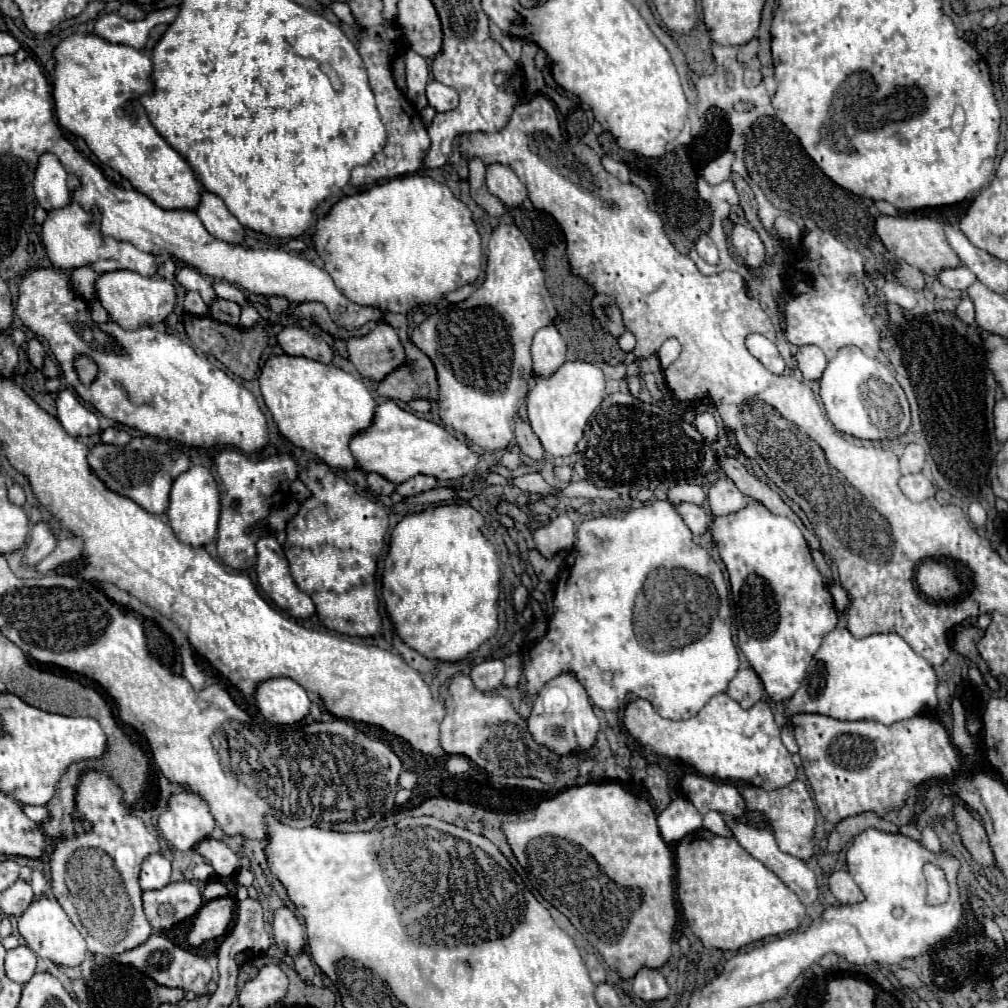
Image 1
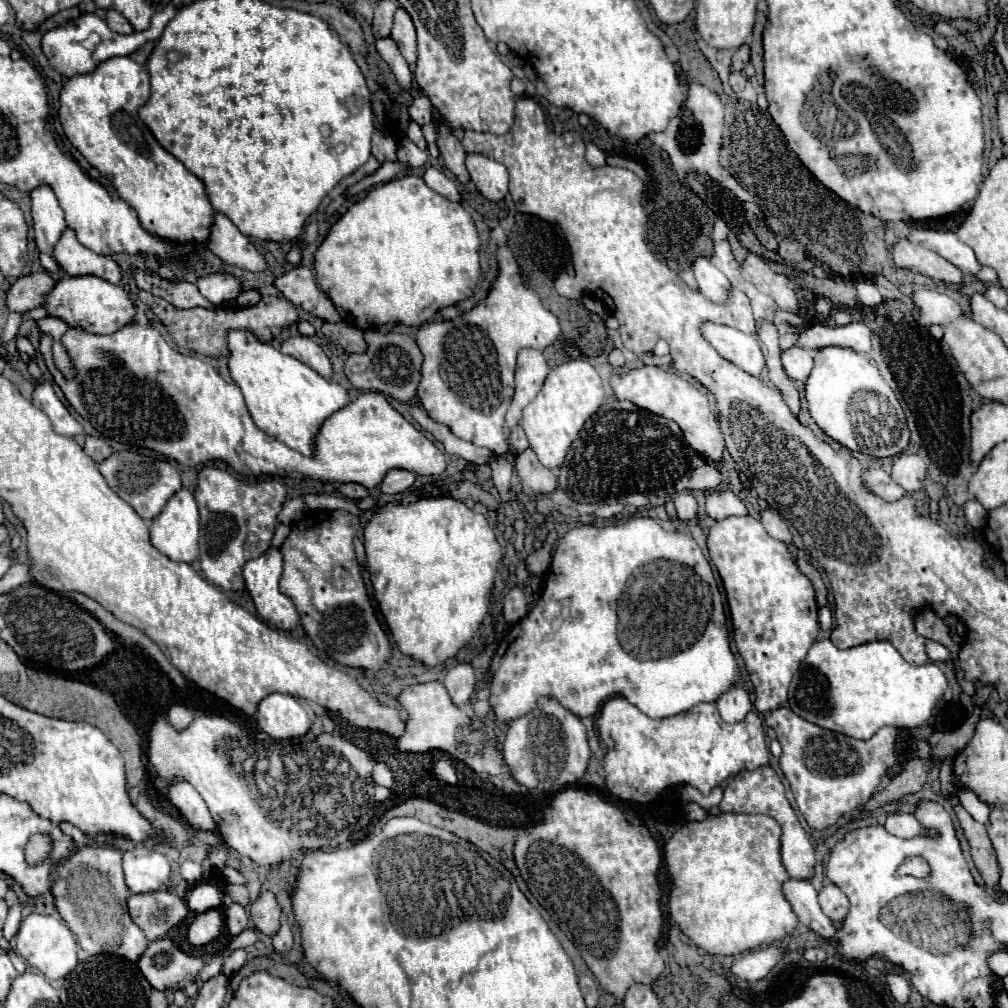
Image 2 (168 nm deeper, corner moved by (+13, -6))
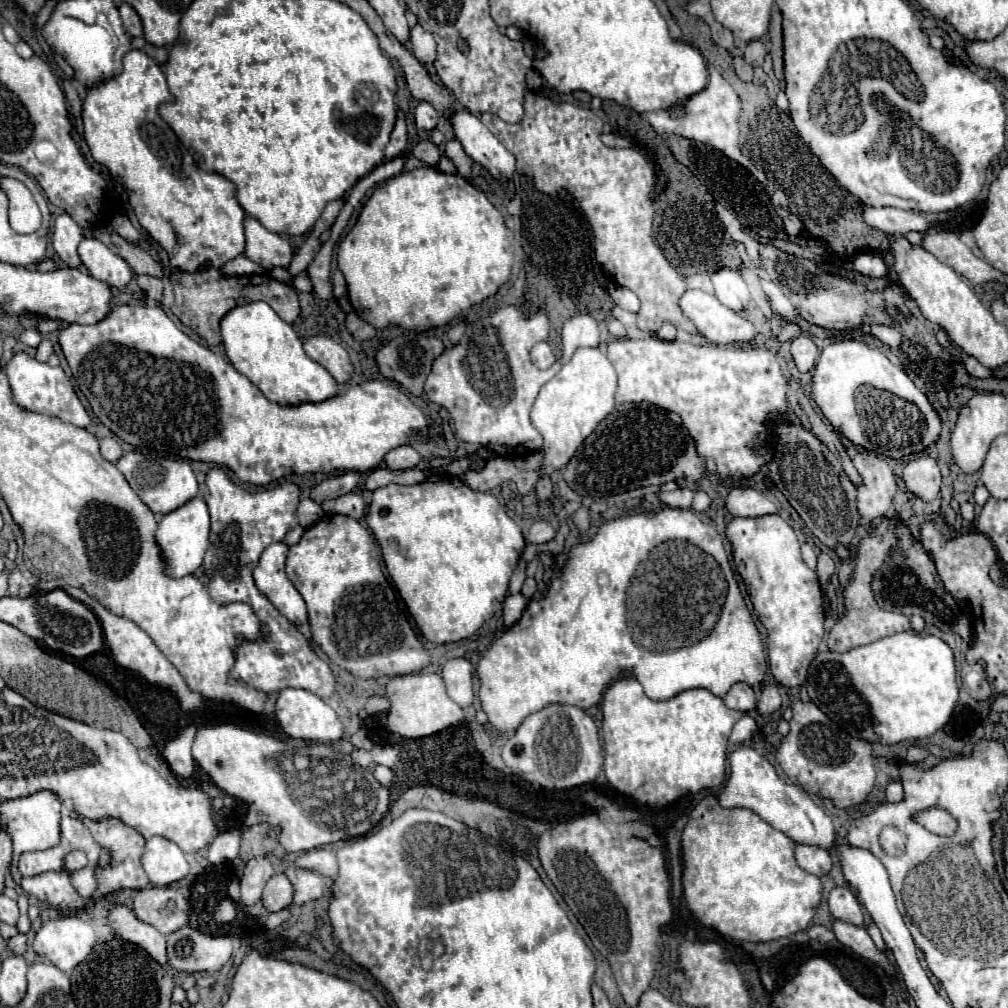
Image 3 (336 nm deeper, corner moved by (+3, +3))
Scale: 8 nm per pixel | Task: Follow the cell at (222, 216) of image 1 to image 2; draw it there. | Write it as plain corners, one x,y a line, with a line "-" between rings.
216,213
216,217
214,217
208,249
212,253
216,253
228,265
248,269
248,271
264,271
264,269
268,269
268,263
266,263
264,255
222,213

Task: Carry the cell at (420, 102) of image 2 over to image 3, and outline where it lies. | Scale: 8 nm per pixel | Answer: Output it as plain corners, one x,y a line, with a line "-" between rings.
420,102
418,104
418,108
416,108
416,124
420,128
424,128
426,132
434,130
436,124
438,124
438,118
440,118
438,112
430,104
426,104
426,102

